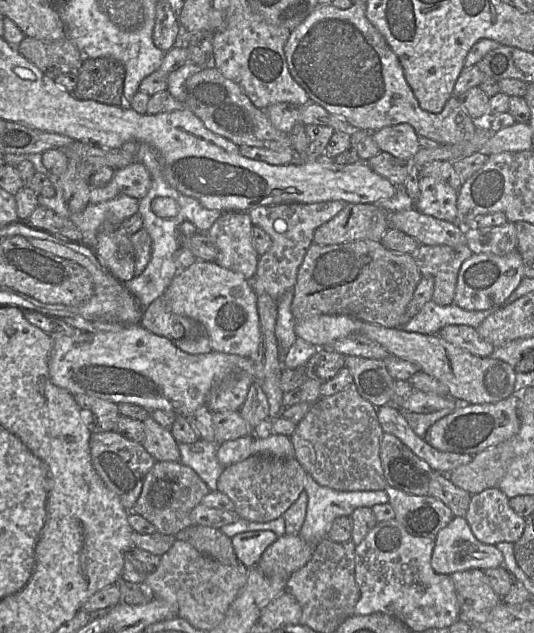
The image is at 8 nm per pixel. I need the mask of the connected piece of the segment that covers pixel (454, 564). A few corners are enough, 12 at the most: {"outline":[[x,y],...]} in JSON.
{"outline":[[456,516],[437,533],[436,573],[501,567],[494,545]]}

